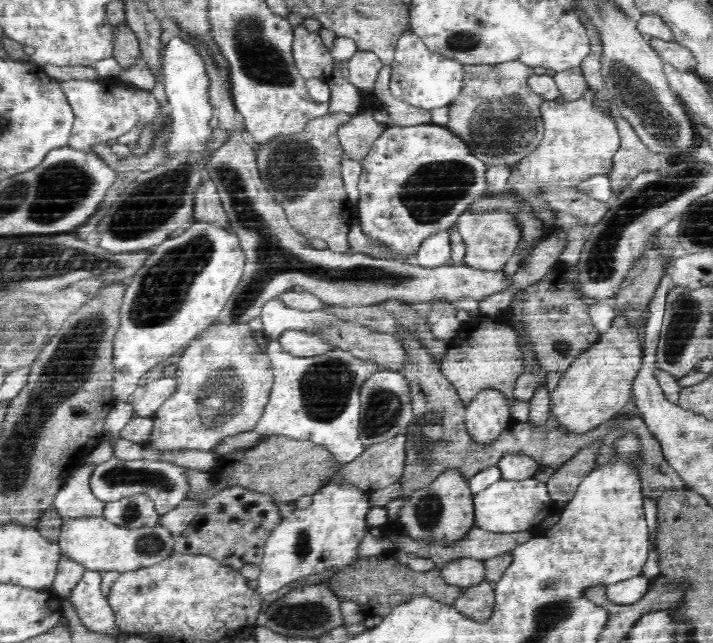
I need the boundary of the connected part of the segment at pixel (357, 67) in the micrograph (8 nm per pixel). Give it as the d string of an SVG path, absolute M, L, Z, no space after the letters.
M359 51L349 60L349 81L360 89L364 98L374 95L376 77L382 68L382 61L374 52Z

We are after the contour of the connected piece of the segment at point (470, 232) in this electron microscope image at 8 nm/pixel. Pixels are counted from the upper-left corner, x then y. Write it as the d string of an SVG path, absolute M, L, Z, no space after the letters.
M464 210L457 218L456 230L463 237L467 246L463 266L470 266L477 270L488 270L489 272L504 269L508 259L513 256L521 237L520 230L514 226L513 216L506 211L499 213L492 211L489 215Z

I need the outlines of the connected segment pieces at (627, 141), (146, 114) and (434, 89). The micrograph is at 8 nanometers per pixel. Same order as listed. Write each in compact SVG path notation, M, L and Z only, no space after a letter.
M616 116L616 124L620 124L620 148L613 160L612 170L608 172L614 197L618 196L637 174L660 168L663 162L668 162L664 155L650 151L624 118Z
M66 80L62 82L64 95L71 104L74 120L68 146L82 152L93 152L99 144L120 138L130 132L138 122L144 126L156 124L156 132L166 126L166 112L160 102L152 96L150 89L134 88L133 84L124 82L96 82L96 80Z
M411 29L403 32L402 36L397 40L394 60L390 65L392 74L389 89L392 96L426 110L450 106L463 87L465 73L463 64L431 52L424 45L424 41Z

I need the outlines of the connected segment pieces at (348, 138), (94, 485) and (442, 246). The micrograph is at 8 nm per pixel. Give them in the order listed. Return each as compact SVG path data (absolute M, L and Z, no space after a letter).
M360 111L337 131L344 158L361 162L370 152L374 141L386 128L377 120L377 114Z
M116 457L109 458L95 466L89 486L93 495L98 500L106 503L120 500L121 497L132 496L133 493L147 493L154 503L156 511L162 516L174 510L184 499L187 498L188 481L186 468L166 461L120 460Z
M450 229L428 236L422 241L419 252L410 259L410 263L424 268L436 268L436 266L447 264L447 260L451 258L450 240Z

